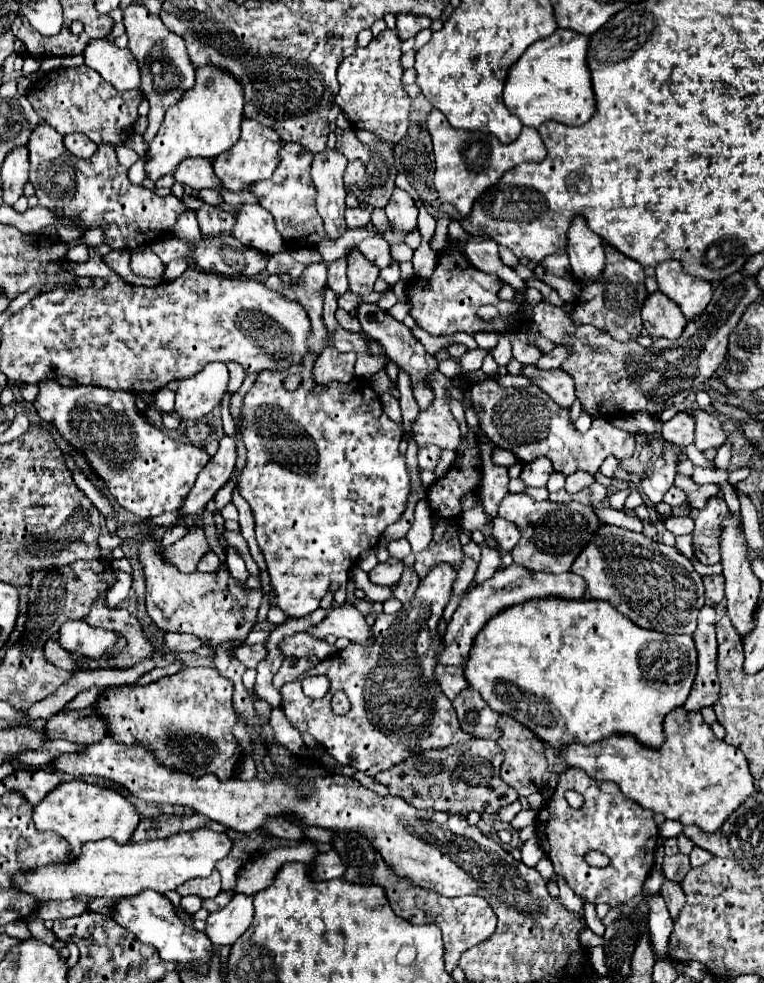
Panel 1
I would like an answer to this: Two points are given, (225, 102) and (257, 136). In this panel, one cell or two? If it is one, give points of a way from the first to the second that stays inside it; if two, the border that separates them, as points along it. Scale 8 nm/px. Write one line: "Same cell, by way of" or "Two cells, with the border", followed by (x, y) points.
Two cells, with the border (213, 161), (221, 153), (224, 153), (225, 151), (232, 149), (233, 145), (237, 143), (240, 137), (241, 125), (244, 119)

